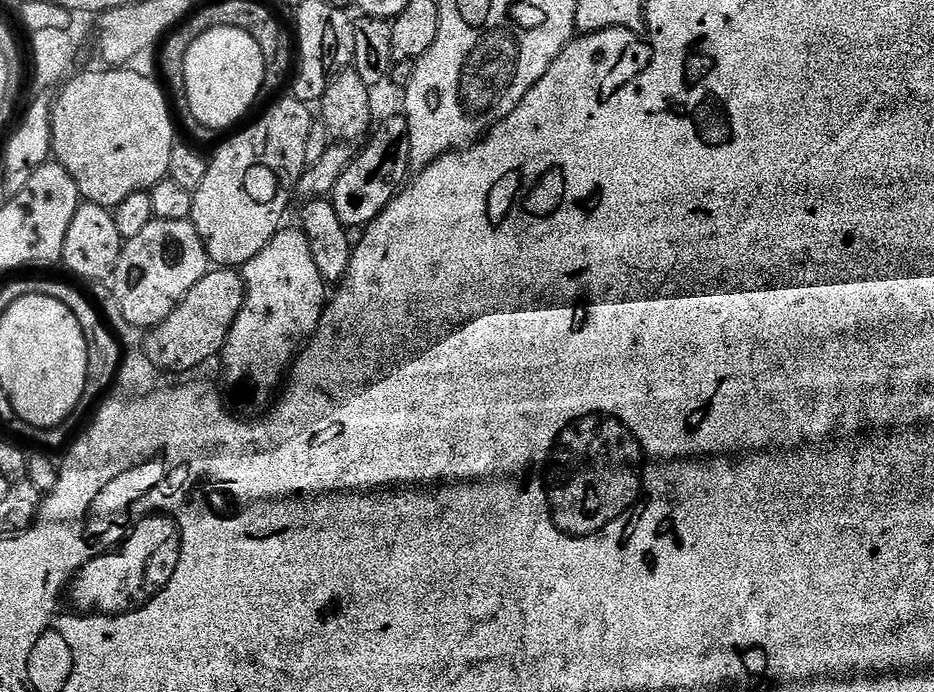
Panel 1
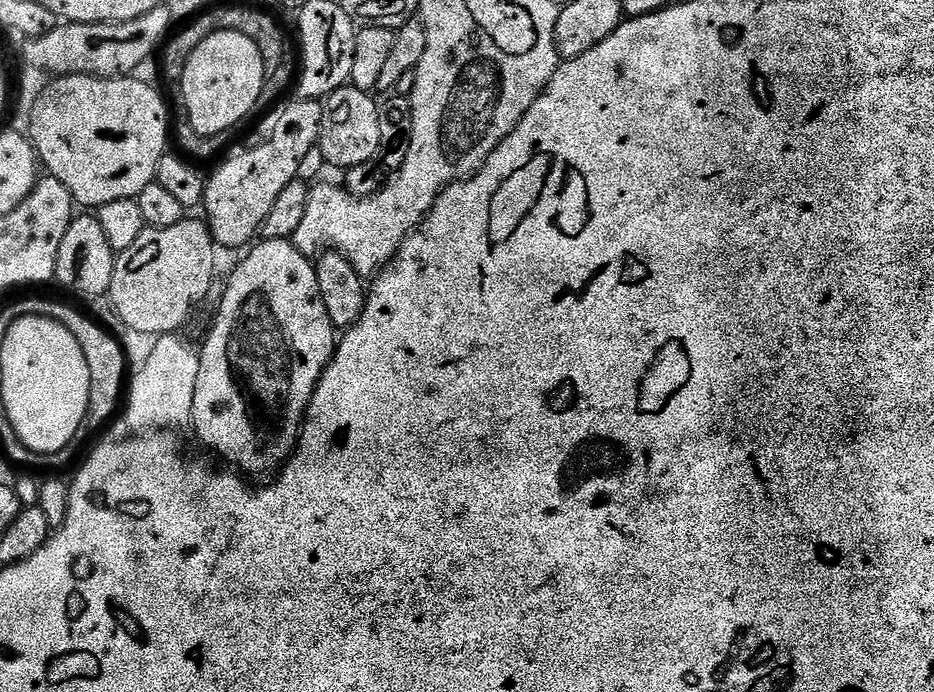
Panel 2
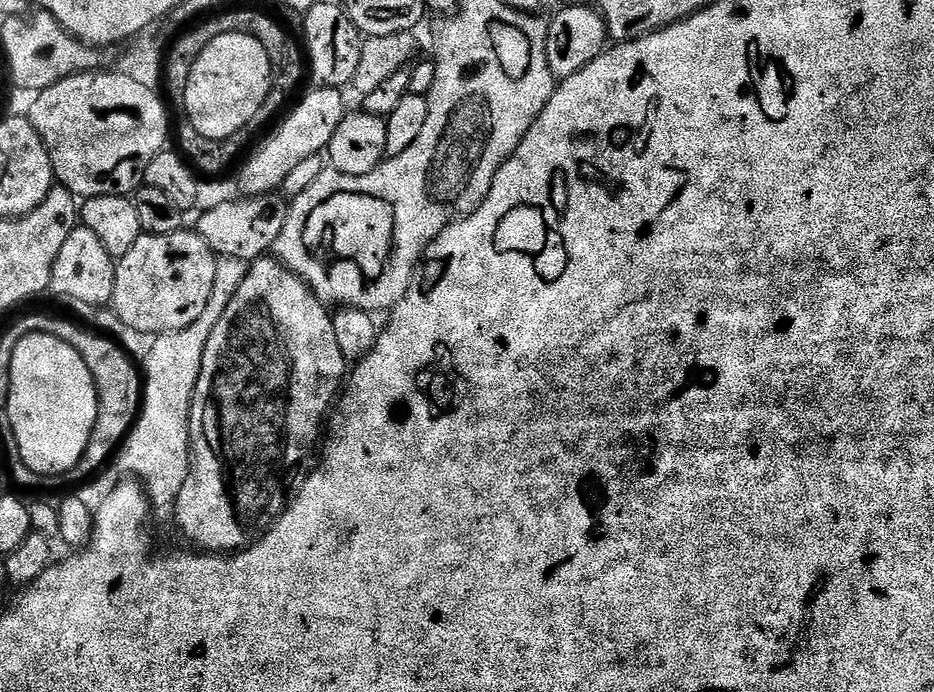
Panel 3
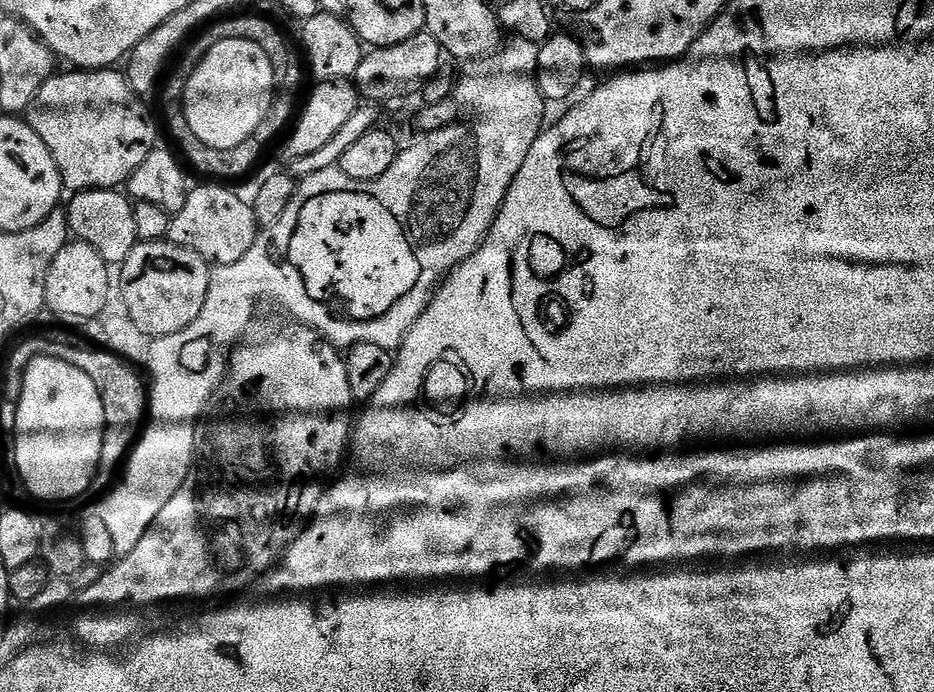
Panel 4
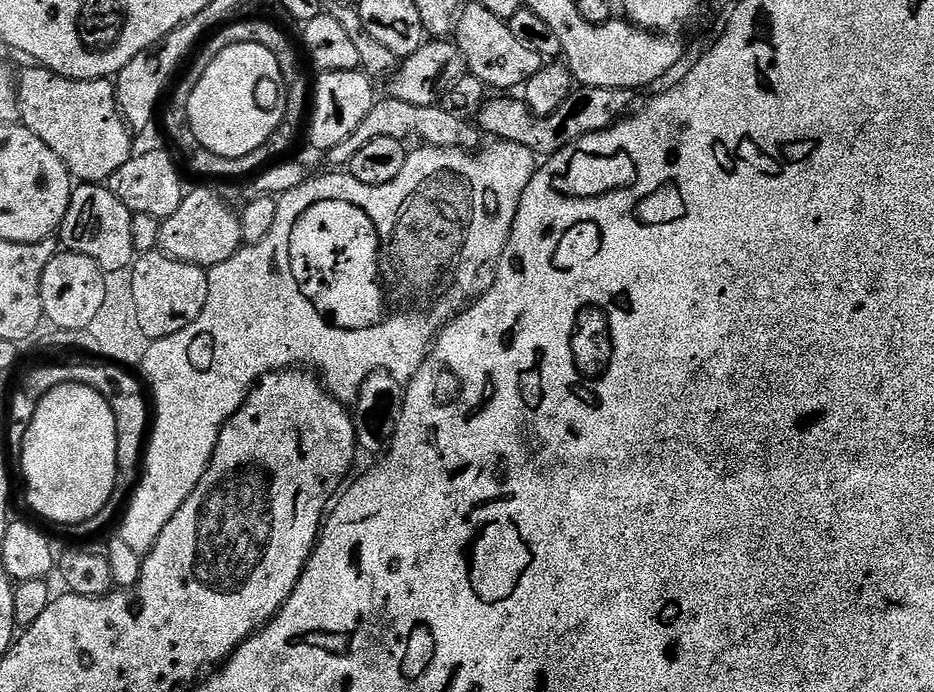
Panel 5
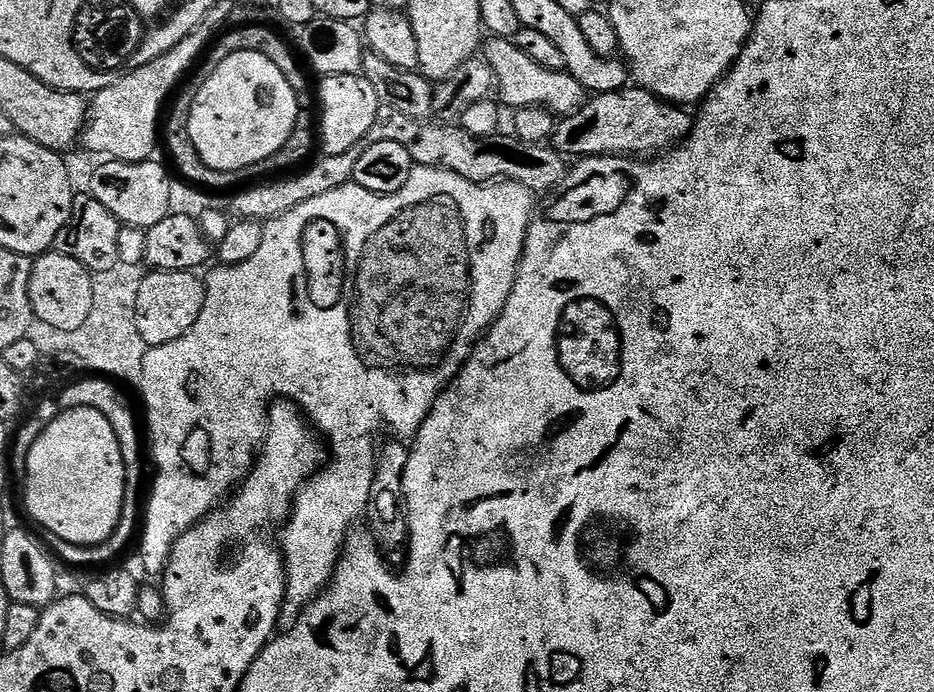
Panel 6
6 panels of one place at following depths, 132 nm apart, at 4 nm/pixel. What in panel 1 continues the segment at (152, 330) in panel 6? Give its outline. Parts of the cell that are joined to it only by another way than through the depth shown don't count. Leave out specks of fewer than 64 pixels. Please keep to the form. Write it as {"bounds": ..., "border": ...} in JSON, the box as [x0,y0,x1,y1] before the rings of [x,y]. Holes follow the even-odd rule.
{"bounds":[110,218,210,329],"border":[[[153,218],[150,226],[146,226],[146,230],[138,234],[138,238],[123,241],[120,257],[110,277],[112,296],[116,299],[113,300],[114,307],[122,310],[122,318],[126,318],[126,322],[130,322],[135,328],[153,329],[175,310],[178,302],[182,302],[190,286],[194,286],[194,282],[198,282],[209,271],[210,261],[206,254],[206,246],[202,246],[202,238],[198,238],[198,230],[192,225],[191,219],[166,222]]]}

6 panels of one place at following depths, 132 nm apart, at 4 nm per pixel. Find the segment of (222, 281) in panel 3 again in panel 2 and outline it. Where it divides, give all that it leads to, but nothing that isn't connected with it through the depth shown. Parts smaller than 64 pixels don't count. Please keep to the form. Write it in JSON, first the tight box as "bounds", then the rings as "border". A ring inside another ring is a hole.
{"bounds":[123,334,200,434],"border":[[[167,334],[159,337],[146,366],[135,371],[126,392],[126,407],[123,409],[124,424],[132,434],[148,434],[153,430],[176,430],[179,424],[187,425],[192,419],[194,386],[198,382],[200,353],[180,337]]]}

